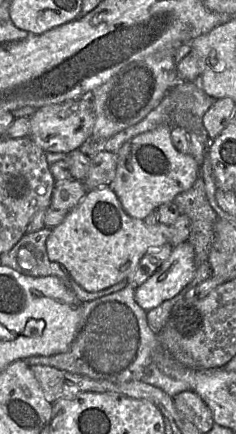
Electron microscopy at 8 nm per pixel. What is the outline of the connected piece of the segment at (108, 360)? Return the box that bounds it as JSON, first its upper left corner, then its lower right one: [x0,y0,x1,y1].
[24,284,191,397]

